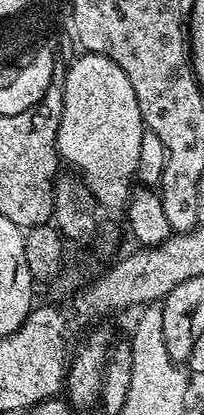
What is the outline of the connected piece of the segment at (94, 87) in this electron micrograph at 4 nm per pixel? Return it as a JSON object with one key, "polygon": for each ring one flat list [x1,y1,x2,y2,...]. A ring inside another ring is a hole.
{"polygon":[[84,52,67,65,63,110,57,131,59,156,78,173,95,197,96,206,122,210,133,188,131,180,143,157,145,126,125,71,105,55]]}

